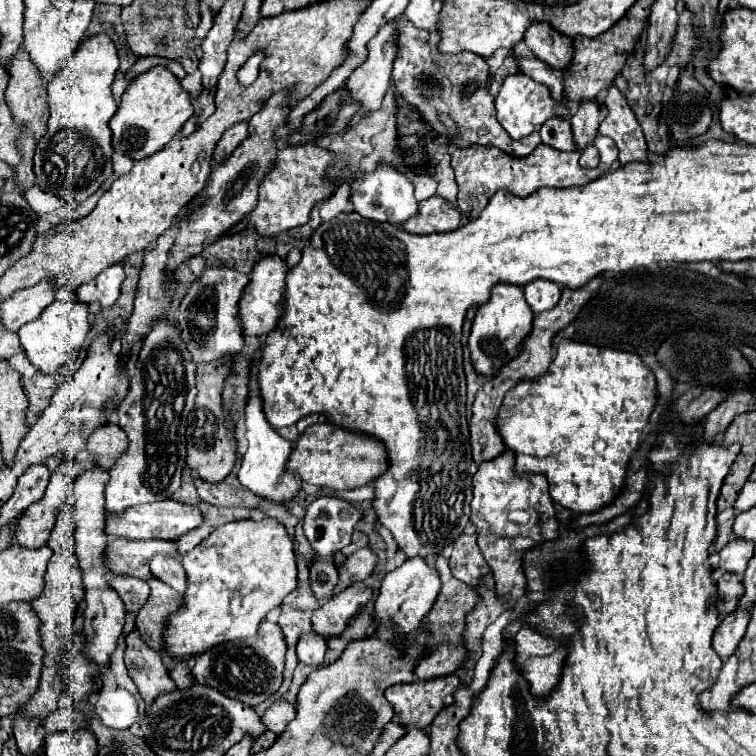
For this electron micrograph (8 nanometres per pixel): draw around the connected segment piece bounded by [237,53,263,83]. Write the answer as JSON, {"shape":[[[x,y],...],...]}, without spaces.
{"shape":[[[255,53],[253,57],[249,57],[249,61],[239,69],[237,73],[237,79],[241,83],[253,83],[257,79],[257,73],[259,73],[259,63],[261,63],[263,55],[261,53]]]}

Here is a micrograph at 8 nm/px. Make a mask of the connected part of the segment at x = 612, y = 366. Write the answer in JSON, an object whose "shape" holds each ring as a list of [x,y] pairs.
{"shape":[[[561,339],[557,355],[545,375],[517,383],[503,399],[497,413],[497,433],[505,447],[515,455],[515,473],[545,475],[551,499],[575,513],[593,513],[607,505],[621,489],[629,455],[637,449],[641,429],[649,425],[649,417],[657,403],[655,375],[643,365],[635,353],[617,349],[599,349],[595,345]]]}

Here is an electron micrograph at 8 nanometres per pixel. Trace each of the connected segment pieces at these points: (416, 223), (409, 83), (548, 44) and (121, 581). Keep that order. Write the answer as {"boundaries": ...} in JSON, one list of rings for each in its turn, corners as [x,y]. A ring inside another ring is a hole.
{"boundaries":[[[[435,195],[421,201],[417,215],[413,215],[409,221],[403,221],[399,227],[403,227],[409,233],[429,235],[429,233],[453,231],[459,227],[459,221],[461,213],[443,197]]],[[[399,15],[395,19],[397,27],[397,57],[393,65],[393,83],[399,89],[401,97],[417,107],[423,115],[423,119],[437,131],[437,133],[449,133],[455,131],[455,139],[451,145],[455,147],[467,147],[473,143],[479,145],[493,145],[509,155],[527,157],[533,153],[533,149],[541,143],[539,133],[531,133],[529,137],[523,137],[521,141],[513,141],[505,129],[495,119],[495,103],[493,95],[487,93],[487,63],[479,55],[461,53],[461,55],[443,55],[437,51],[439,37],[437,33],[429,33],[425,29],[417,29],[405,15]],[[469,79],[479,81],[479,89],[473,95],[463,95],[463,83]],[[443,117],[449,117],[449,123],[443,123]],[[479,127],[487,127],[489,133],[485,137],[477,135]]],[[[549,23],[529,25],[523,41],[541,61],[545,61],[553,69],[565,69],[571,61],[571,39],[563,33],[557,33]]],[[[111,577],[109,587],[121,597],[127,613],[137,613],[149,597],[149,585],[137,577]]]]}

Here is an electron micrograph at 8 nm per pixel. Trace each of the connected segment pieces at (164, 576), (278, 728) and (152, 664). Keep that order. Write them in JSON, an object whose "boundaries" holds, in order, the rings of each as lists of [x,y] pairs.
{"boundaries":[[[[157,555],[153,557],[151,565],[151,573],[165,581],[167,585],[171,585],[175,591],[183,593],[185,591],[185,571],[181,567],[181,557],[165,557],[165,555]]],[[[279,699],[263,713],[261,721],[269,731],[273,731],[275,735],[281,735],[293,717],[295,717],[295,705]]],[[[137,629],[127,633],[125,643],[125,665],[129,669],[129,677],[139,687],[139,693],[147,705],[157,697],[157,693],[175,689],[173,679],[169,677],[169,671],[165,669],[161,657],[157,657],[157,651],[141,641]]]]}

